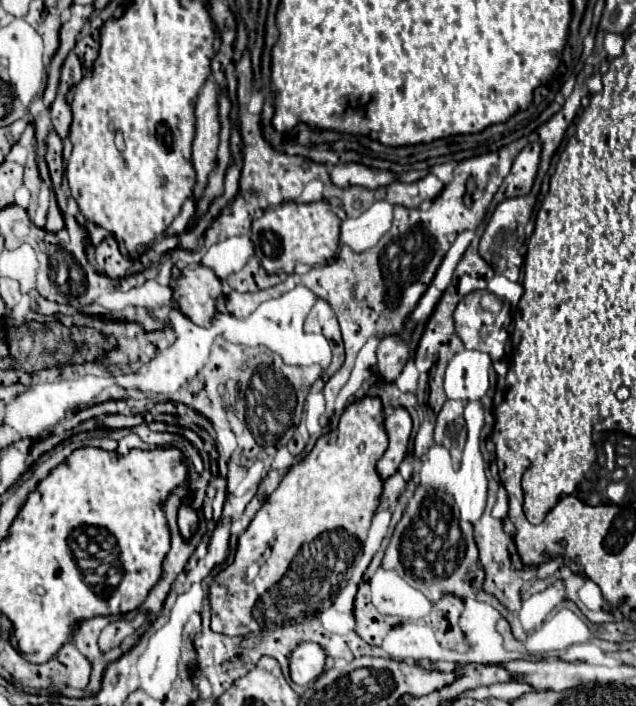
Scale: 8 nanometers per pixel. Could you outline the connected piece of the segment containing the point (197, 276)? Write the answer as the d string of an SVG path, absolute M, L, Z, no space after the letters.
M203 265L185 269L185 275L175 279L173 297L183 315L195 325L211 327L211 319L217 313L217 299L223 295L221 279Z

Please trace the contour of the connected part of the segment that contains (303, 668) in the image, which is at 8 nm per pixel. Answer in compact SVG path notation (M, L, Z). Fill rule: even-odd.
M301 643L291 655L291 679L297 685L307 685L315 681L325 669L325 649L317 643Z

